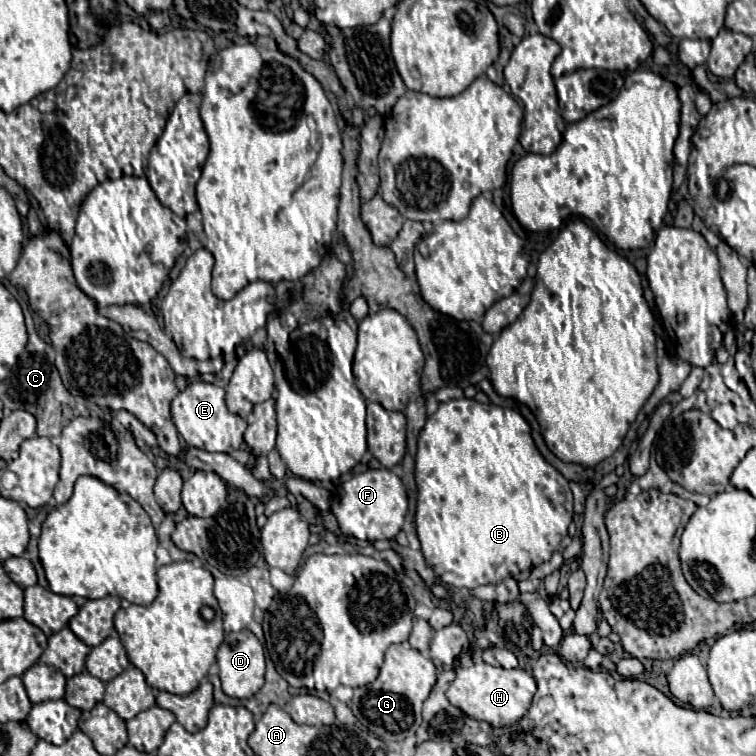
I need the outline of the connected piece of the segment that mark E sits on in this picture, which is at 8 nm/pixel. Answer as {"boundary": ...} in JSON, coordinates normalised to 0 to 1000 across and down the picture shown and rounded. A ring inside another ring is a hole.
{"boundary":[[[255,504],[247,509],[245,517],[239,517],[229,533],[226,533],[226,554],[237,570],[237,575],[245,581],[250,591],[271,594],[271,597],[290,597],[290,599],[306,599],[316,594],[321,586],[321,573],[327,560],[316,552],[300,544],[298,538],[298,517],[282,507],[271,504]]]}

